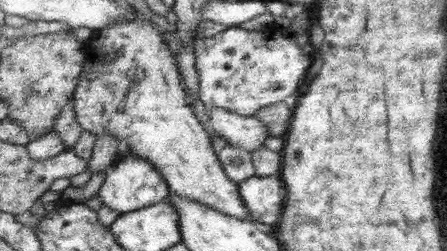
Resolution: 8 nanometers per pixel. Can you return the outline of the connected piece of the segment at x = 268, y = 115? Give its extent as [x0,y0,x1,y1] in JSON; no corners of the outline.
[253,97,297,138]

